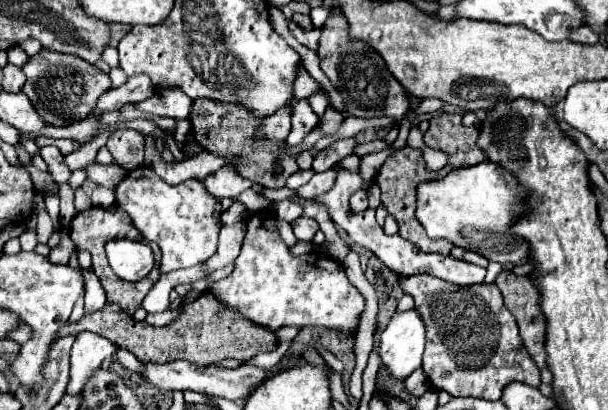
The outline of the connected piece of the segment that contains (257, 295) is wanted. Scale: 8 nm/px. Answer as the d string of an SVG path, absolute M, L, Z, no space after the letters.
M259 211L253 213L247 219L247 233L245 233L245 243L241 249L241 255L235 259L235 269L229 277L213 283L209 289L211 295L215 295L221 303L227 307L233 307L241 315L247 315L249 321L267 327L271 331L285 327L285 325L295 325L295 327L327 327L335 331L357 331L361 313L365 311L365 297L359 293L357 287L353 287L345 275L345 269L341 267L339 261L329 257L325 251L319 255L315 251L307 255L295 257L291 249L285 245L277 231L277 217L273 211Z

